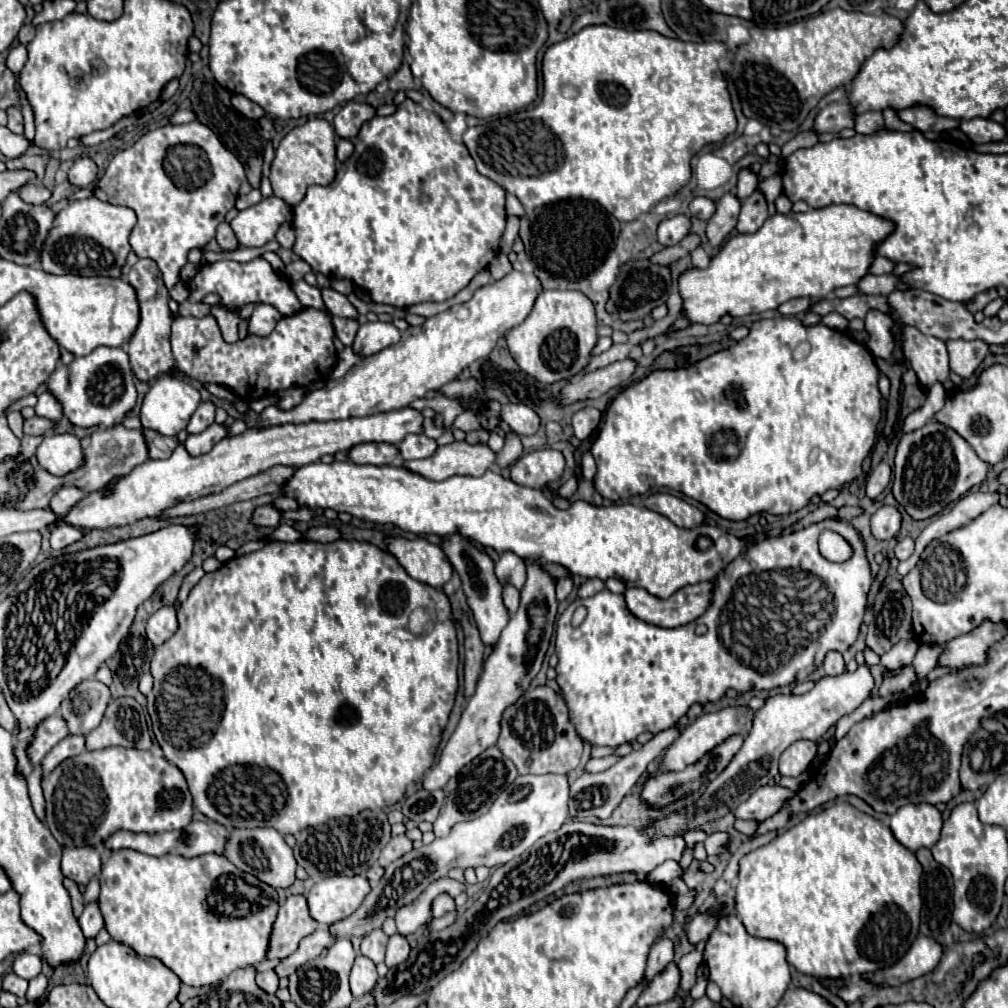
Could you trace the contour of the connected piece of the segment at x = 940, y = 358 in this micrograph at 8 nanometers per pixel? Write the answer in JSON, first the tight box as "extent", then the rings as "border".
{"extent":[903,326,949,388],"border":[[[913,326],[903,328],[903,354],[911,362],[919,382],[929,388],[935,382],[949,378],[949,356],[945,342],[935,336],[925,336]]]}

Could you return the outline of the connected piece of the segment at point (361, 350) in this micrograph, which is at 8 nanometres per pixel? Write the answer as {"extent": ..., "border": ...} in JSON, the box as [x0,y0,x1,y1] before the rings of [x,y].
{"extent":[351,322,401,358],"border":[[[365,322],[359,326],[351,348],[357,356],[367,358],[391,344],[397,344],[399,338],[401,332],[391,322]]]}

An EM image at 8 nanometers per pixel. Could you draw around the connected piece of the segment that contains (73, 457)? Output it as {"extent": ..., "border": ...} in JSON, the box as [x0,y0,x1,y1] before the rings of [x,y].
{"extent":[37,434,83,476],"border":[[[49,434],[37,446],[37,462],[43,470],[65,476],[83,464],[83,450],[79,438],[73,434]]]}

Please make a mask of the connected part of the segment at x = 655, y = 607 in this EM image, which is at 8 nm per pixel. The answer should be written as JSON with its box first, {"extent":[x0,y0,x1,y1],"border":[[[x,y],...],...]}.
{"extent":[625,580,715,628],"border":[[[709,580],[709,582],[699,582],[699,584],[693,584],[693,586],[685,586],[681,588],[679,592],[675,592],[671,598],[667,600],[661,600],[653,594],[649,594],[645,588],[635,588],[635,586],[629,586],[627,592],[625,592],[625,600],[627,600],[627,606],[629,610],[645,620],[645,622],[651,622],[655,626],[663,626],[663,628],[677,628],[677,626],[683,626],[683,624],[689,624],[693,622],[695,618],[699,618],[707,608],[709,608],[709,602],[711,602],[711,596],[713,596],[713,586],[715,586],[715,580]]]}

